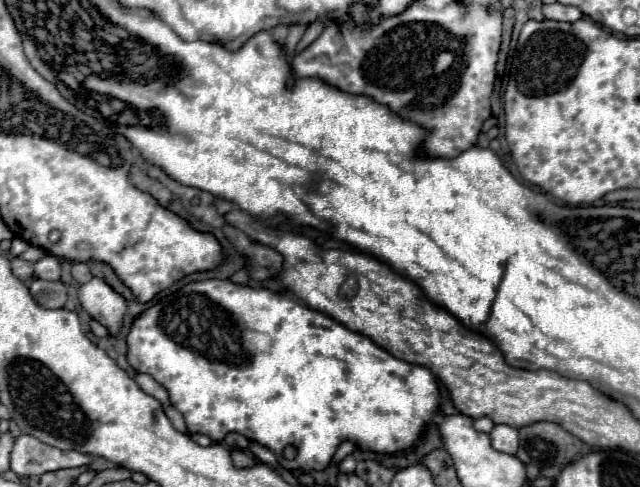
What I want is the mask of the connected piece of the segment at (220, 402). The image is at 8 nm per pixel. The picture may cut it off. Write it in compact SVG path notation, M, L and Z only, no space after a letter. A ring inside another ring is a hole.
M206 279L206 281L192 281L186 283L180 291L170 293L162 299L158 299L154 305L150 305L146 311L142 311L128 335L126 335L126 359L130 363L130 367L134 367L138 373L148 373L152 375L170 395L170 403L172 407L176 407L186 421L186 427L190 433L198 433L198 435L208 435L212 441L222 441L226 437L226 433L236 431L244 437L248 437L250 441L256 441L264 447L268 447L270 451L276 453L278 463L284 469L302 469L302 471L312 471L312 469L324 469L330 461L332 455L336 453L338 445L346 439L358 443L362 449L374 451L374 453L400 453L400 451L408 451L420 437L420 433L424 431L424 425L434 417L436 409L438 409L438 385L434 375L430 375L430 371L426 371L426 367L414 367L402 359L394 359L394 355L390 355L386 349L378 347L372 339L366 339L366 335L358 335L346 327L342 327L342 323L338 323L336 319L330 319L328 315L310 309L308 305L300 305L296 299L288 299L288 295L278 295L270 289L254 289L248 285L238 285L232 283L228 279ZM286 445L296 445L298 455L296 459L288 461L282 457L282 451Z

